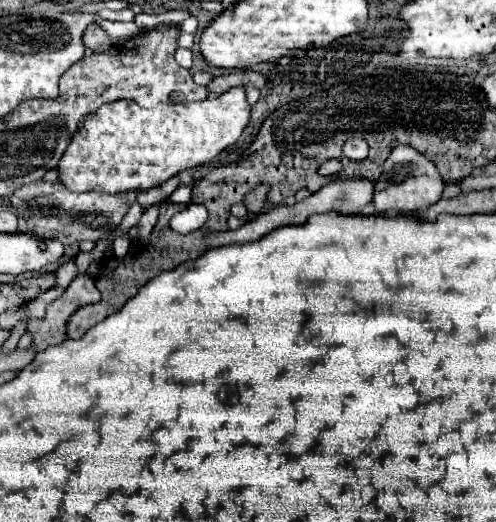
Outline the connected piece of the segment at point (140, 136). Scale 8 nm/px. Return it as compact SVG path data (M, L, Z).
M230 88L224 94L208 96L200 102L162 102L156 108L142 108L134 100L118 100L104 104L88 120L82 122L72 144L64 152L58 166L58 180L72 192L106 192L120 194L130 190L148 190L160 186L168 178L186 168L194 168L214 160L224 148L232 146L250 120L250 106L244 88Z

